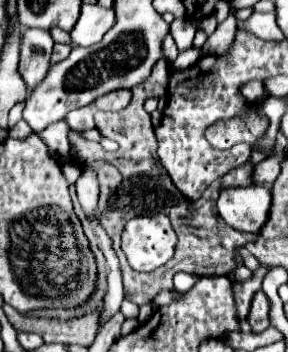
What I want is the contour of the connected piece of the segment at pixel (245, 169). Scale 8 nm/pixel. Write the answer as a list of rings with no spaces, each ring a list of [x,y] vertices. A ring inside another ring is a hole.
[[[158,60],[150,78],[144,84],[132,88],[134,96],[132,96],[132,102],[128,108],[124,108],[120,112],[96,112],[94,114],[96,128],[102,128],[104,136],[122,144],[118,150],[118,156],[112,154],[112,158],[118,158],[118,168],[114,162],[108,162],[110,154],[106,154],[98,142],[86,142],[78,132],[74,132],[74,130],[70,132],[70,142],[76,146],[76,162],[78,164],[94,164],[94,162],[86,162],[86,160],[104,158],[104,160],[96,162],[96,172],[98,172],[98,182],[100,182],[100,202],[98,202],[96,214],[98,214],[100,224],[112,238],[116,254],[120,258],[126,298],[136,302],[138,306],[150,304],[160,290],[174,290],[172,278],[176,272],[190,272],[196,276],[228,276],[230,272],[234,272],[236,246],[244,246],[248,240],[254,238],[252,234],[238,232],[238,230],[230,228],[216,212],[216,198],[218,198],[218,192],[224,188],[224,182],[232,182],[232,186],[252,184],[252,168],[254,166],[250,162],[244,166],[238,166],[236,170],[232,170],[224,178],[220,178],[218,184],[210,186],[198,202],[186,200],[176,190],[176,186],[172,184],[168,174],[162,170],[162,164],[156,154],[156,148],[158,148],[156,134],[154,134],[154,128],[150,122],[150,114],[144,110],[144,102],[150,96],[166,94],[166,90],[168,90],[168,64],[166,64],[166,60]],[[150,214],[164,214],[170,218],[170,222],[174,222],[174,232],[178,236],[178,244],[176,244],[174,258],[166,266],[162,266],[154,272],[142,274],[142,272],[136,272],[128,266],[126,256],[120,248],[120,234],[130,218],[150,216]]]

